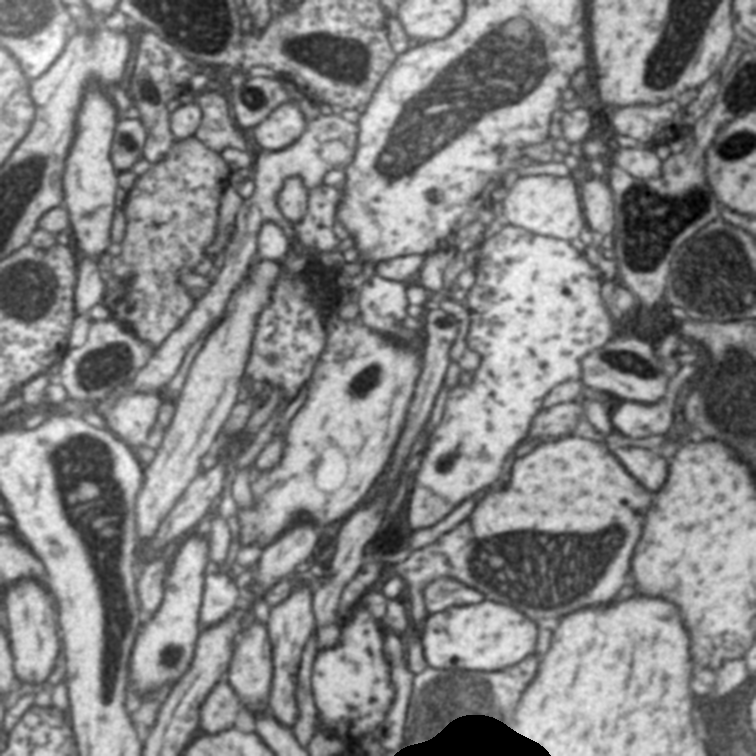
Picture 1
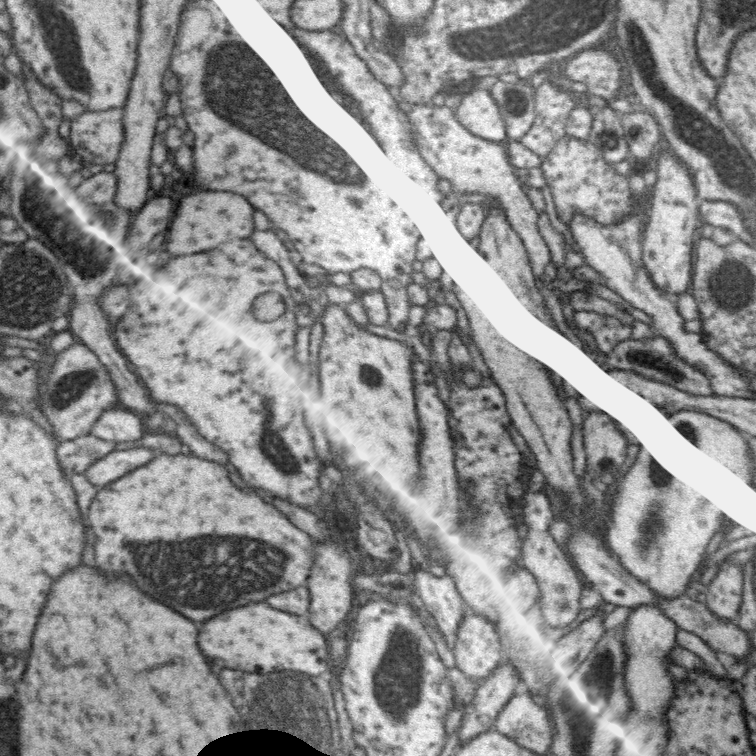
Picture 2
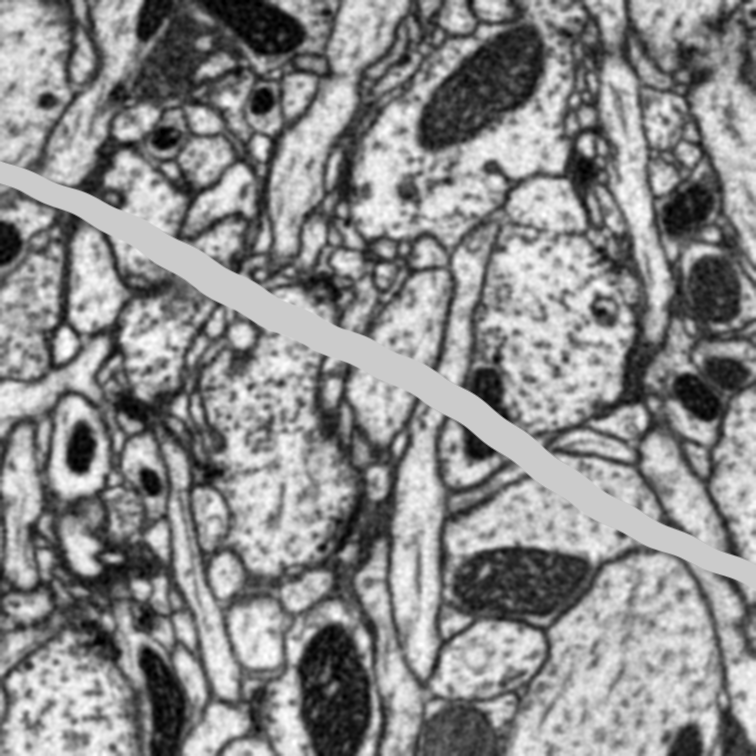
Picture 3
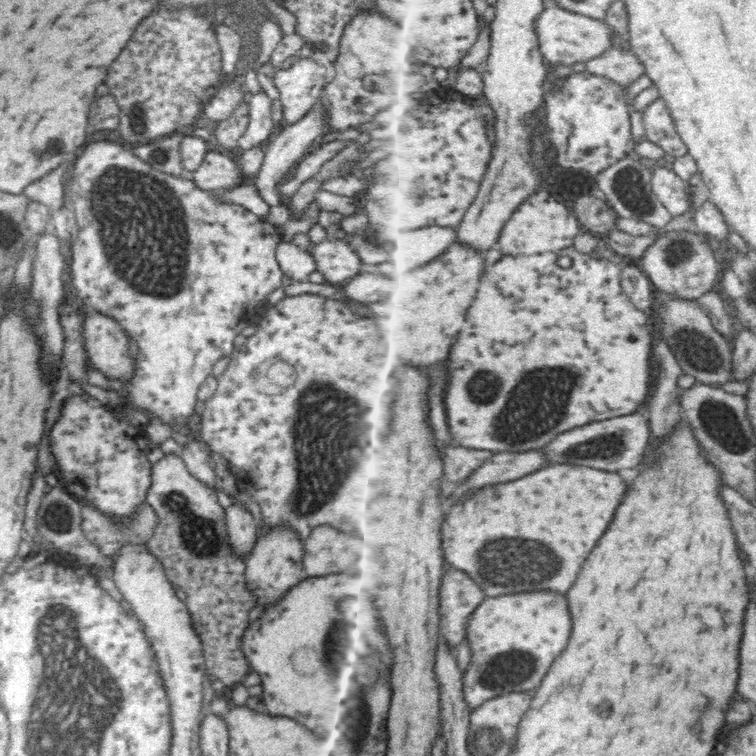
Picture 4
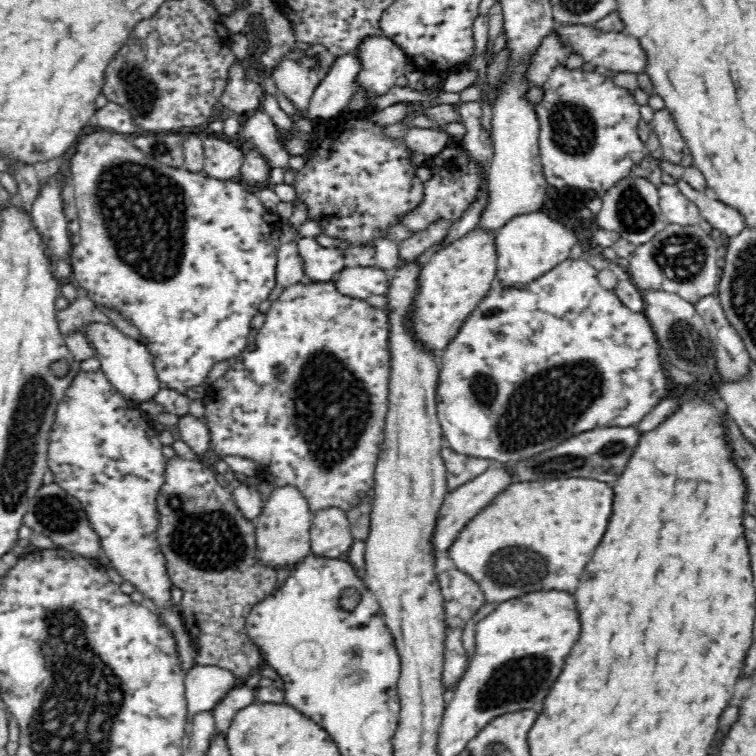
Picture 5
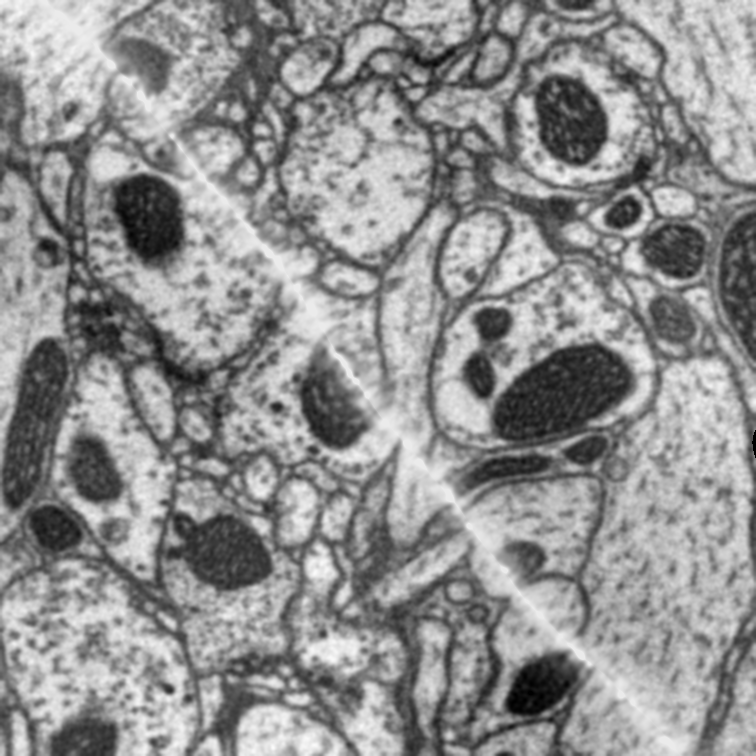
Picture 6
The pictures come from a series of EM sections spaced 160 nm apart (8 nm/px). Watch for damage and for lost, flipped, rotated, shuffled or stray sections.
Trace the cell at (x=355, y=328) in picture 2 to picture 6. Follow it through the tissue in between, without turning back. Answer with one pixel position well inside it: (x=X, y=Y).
(x=474, y=242)

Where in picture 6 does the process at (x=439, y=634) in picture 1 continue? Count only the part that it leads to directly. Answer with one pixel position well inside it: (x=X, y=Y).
(x=545, y=642)

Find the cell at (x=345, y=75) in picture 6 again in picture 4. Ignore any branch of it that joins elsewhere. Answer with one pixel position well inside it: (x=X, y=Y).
(x=292, y=143)

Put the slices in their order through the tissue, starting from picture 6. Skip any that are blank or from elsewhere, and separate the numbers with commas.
6, 5, 4, 3, 2, 1

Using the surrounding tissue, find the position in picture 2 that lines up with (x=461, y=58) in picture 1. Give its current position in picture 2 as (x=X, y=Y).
(x=310, y=51)

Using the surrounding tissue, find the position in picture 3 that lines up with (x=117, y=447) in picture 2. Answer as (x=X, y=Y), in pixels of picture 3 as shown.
(x=632, y=434)

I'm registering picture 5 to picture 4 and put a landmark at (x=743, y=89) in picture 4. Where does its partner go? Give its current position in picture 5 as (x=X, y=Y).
(x=742, y=96)

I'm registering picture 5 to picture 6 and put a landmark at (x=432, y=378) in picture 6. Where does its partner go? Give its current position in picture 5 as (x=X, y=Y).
(x=438, y=385)

